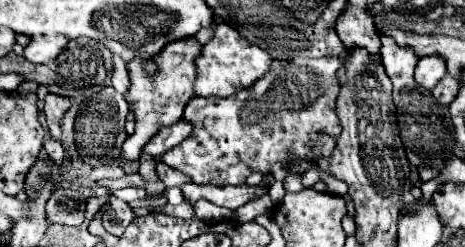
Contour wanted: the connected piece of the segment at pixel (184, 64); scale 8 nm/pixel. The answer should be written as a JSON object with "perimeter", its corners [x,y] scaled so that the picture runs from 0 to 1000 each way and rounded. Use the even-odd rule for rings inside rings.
{"perimeter":[[[391,154],[374,162],[361,186],[353,186],[340,219],[331,227],[292,227],[271,259],[275,308],[280,308],[280,356],[267,381],[271,413],[280,421],[280,445],[288,462],[288,543],[271,559],[262,583],[262,615],[254,648],[241,648],[228,672],[254,672],[271,656],[292,656],[301,632],[301,607],[310,583],[348,518],[348,510],[370,510],[391,478],[396,429],[409,397],[417,397],[417,324],[422,324],[422,283],[417,283],[417,243],[430,227],[434,178],[417,154]],[[314,259],[335,259],[340,283],[331,300],[314,291]]]}

